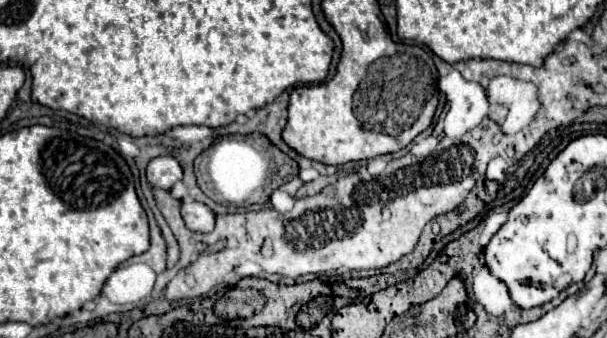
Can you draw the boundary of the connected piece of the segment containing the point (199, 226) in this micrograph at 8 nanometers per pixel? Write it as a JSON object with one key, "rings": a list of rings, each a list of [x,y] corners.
{"rings":[[[184,201],[182,205],[182,219],[190,231],[196,233],[210,233],[214,229],[216,213],[198,201]]]}

